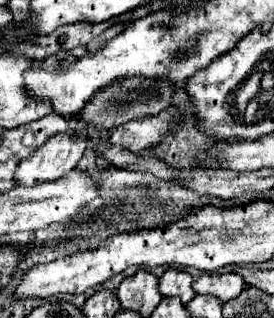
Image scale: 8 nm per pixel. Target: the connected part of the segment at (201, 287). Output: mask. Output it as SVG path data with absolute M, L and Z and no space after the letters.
M206 273L194 281L194 291L200 295L214 295L222 301L236 299L246 283L236 273Z

